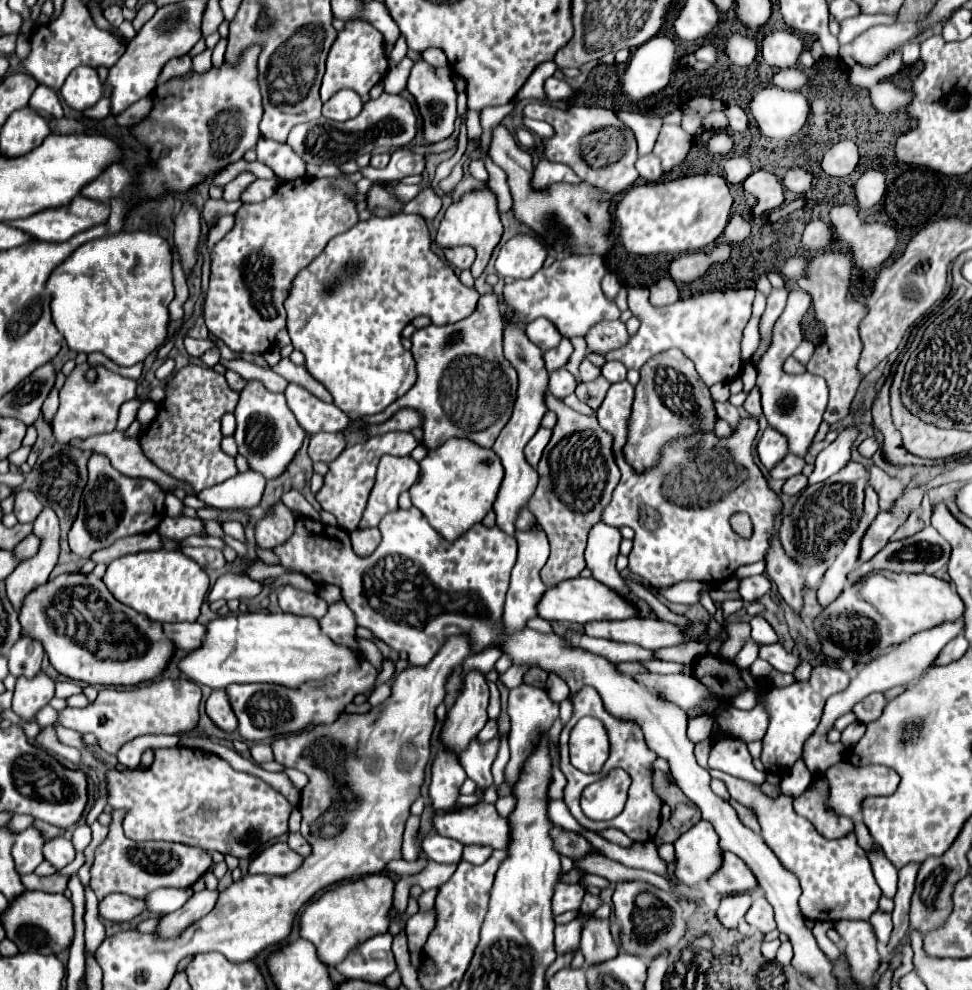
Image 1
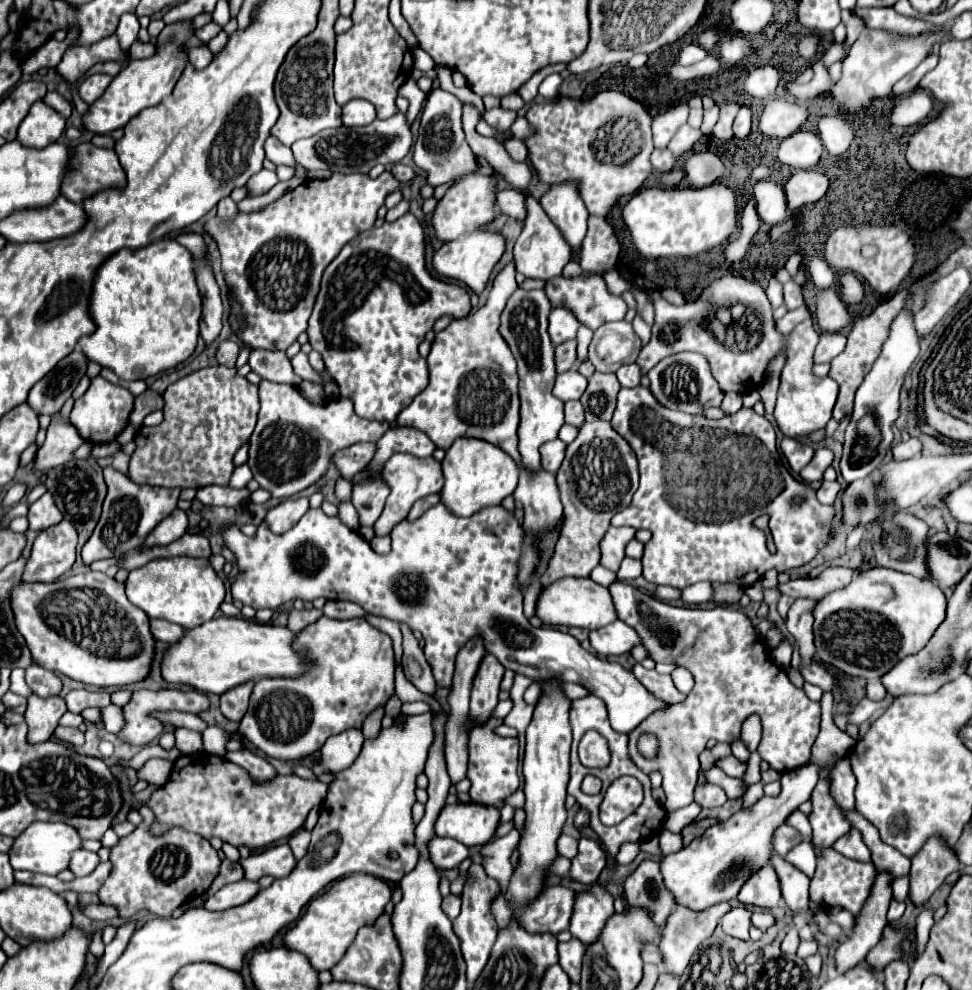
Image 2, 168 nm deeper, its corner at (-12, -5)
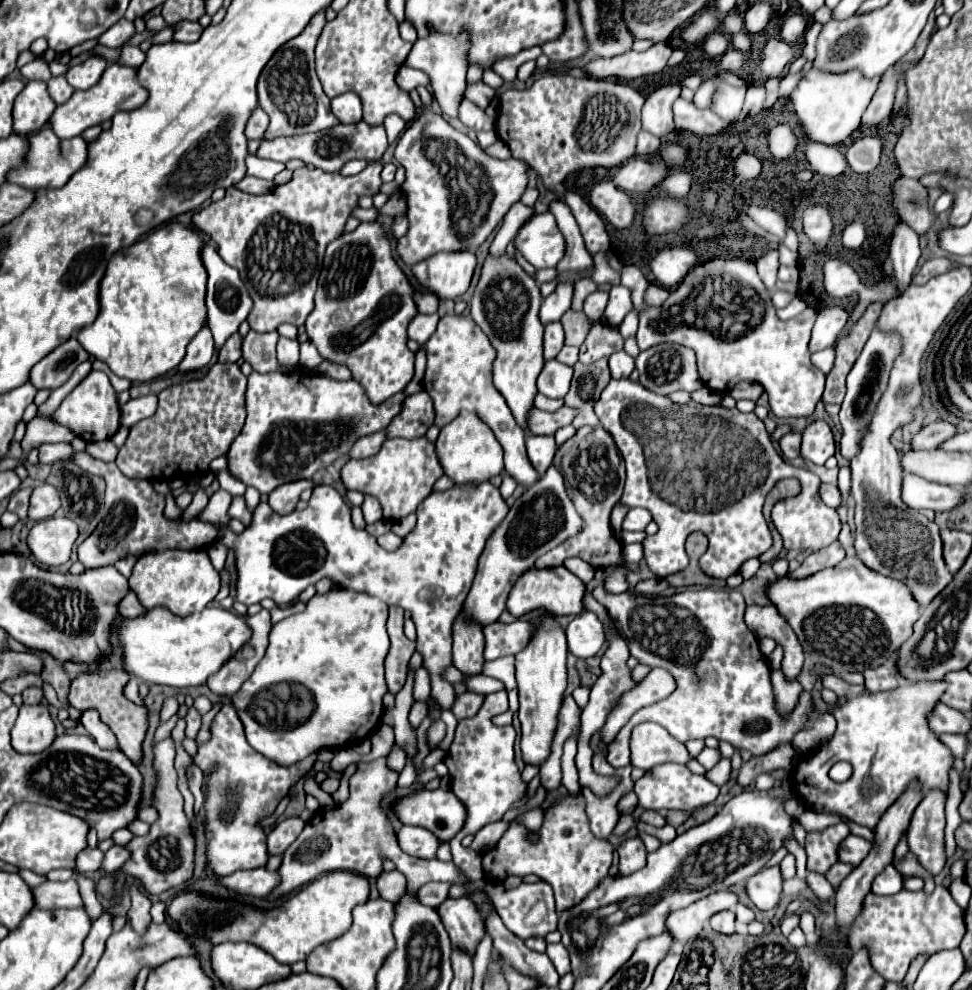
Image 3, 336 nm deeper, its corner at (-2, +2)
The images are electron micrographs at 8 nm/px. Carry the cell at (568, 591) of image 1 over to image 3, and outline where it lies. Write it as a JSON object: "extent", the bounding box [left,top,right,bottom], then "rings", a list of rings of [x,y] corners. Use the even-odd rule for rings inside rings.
{"extent":[507,566,585,616],"rings":[[[565,566],[555,568],[531,568],[523,572],[515,586],[511,588],[511,594],[507,598],[507,610],[513,616],[523,616],[531,610],[547,610],[555,616],[567,616],[567,614],[579,614],[583,610],[583,592],[585,584],[573,576]]]}

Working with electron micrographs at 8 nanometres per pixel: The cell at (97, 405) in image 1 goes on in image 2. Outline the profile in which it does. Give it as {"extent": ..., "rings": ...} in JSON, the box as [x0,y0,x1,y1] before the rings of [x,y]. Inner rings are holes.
{"extent":[69,377,135,443],"rings":[[[93,377],[87,393],[75,401],[69,419],[71,419],[71,425],[79,431],[79,435],[85,441],[93,441],[93,443],[113,441],[127,427],[129,415],[133,411],[133,401],[135,397],[133,393],[129,393],[129,389],[113,385],[103,377]]]}

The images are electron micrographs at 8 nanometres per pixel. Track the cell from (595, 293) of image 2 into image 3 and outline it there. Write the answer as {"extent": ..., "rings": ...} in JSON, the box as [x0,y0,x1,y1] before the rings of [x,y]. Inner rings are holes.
{"extent":[583,290,609,320],"rings":[[[597,290],[593,294],[587,296],[585,304],[583,304],[583,310],[585,314],[591,318],[591,320],[601,320],[603,312],[605,312],[605,306],[607,306],[607,300],[609,300],[609,294],[603,292],[603,290]]]}

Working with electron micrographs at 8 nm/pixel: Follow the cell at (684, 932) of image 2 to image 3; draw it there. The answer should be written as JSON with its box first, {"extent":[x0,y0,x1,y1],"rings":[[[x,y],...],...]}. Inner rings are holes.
{"extent":[667,890,739,942],"rings":[[[731,890],[709,894],[707,898],[701,898],[699,902],[673,912],[667,918],[667,928],[673,934],[677,942],[687,942],[689,938],[697,938],[703,930],[703,924],[721,910],[733,910],[737,906],[739,898]]]}

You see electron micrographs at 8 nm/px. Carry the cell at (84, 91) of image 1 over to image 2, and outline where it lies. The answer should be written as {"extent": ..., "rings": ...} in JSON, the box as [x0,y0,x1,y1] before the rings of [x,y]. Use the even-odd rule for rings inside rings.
{"extent":[77,73,113,105],"rings":[[[99,73],[83,79],[83,81],[79,83],[79,87],[77,87],[77,89],[79,89],[79,97],[81,97],[87,105],[95,103],[95,101],[103,95],[103,91],[109,87],[111,79],[113,79],[113,77],[109,77],[109,75],[99,75]]]}

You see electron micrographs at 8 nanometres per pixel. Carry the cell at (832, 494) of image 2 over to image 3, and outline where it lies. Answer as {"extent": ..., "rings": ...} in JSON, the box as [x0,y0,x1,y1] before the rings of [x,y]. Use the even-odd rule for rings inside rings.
{"extent":[819,484,843,508],"rings":[[[821,484],[819,494],[821,494],[821,500],[823,500],[827,506],[831,506],[831,508],[839,508],[839,506],[843,504],[841,490],[839,490],[837,486],[833,486],[833,484]]]}

